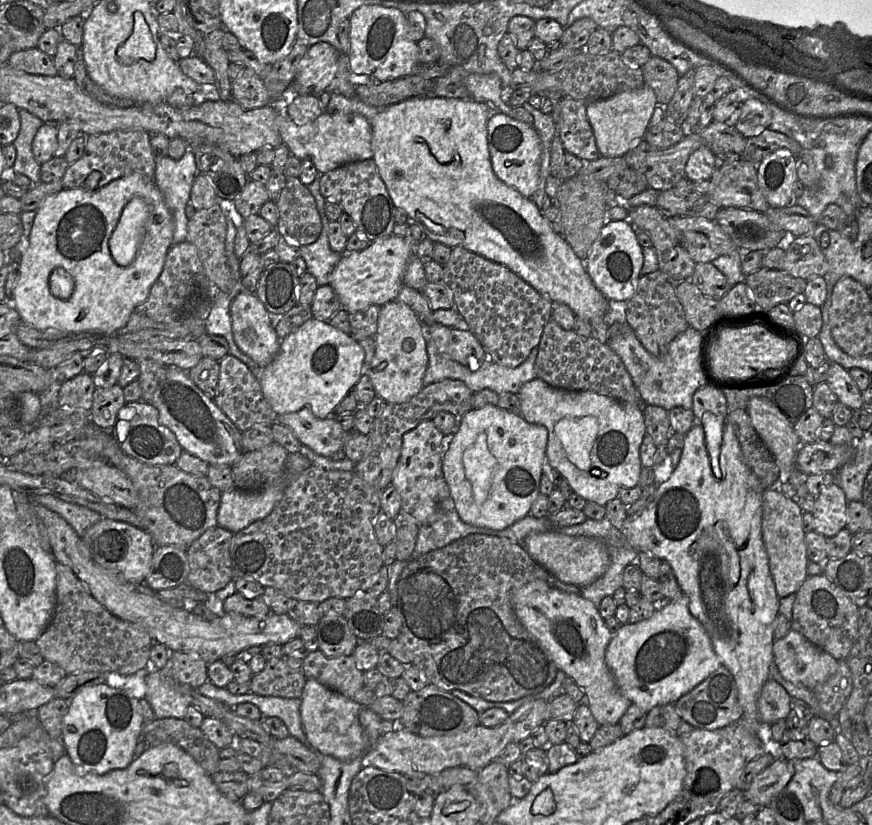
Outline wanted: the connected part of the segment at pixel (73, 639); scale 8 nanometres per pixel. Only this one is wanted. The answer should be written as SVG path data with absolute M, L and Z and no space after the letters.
M56 563L56 605L52 620L43 634L35 641L45 660L60 666L67 674L90 671L106 671L132 675L146 669L154 641L140 625L123 621L106 610L88 591L72 569Z

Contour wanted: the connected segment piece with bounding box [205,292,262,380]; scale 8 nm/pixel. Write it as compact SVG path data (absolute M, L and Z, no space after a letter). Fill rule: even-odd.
M218 292L205 321L205 329L209 334L223 336L229 345L229 353L242 361L259 380L262 368L240 350L233 336L230 307L234 297L225 292Z

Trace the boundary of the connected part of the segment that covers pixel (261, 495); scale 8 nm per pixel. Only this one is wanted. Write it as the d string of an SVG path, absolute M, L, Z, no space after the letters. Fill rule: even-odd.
M273 485L263 491L232 489L221 494L217 514L218 526L237 533L255 521L267 517L281 500L284 485Z

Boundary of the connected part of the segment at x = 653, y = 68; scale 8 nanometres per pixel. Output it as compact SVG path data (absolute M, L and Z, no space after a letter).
M652 55L640 69L644 85L654 91L658 104L667 105L677 89L680 78L676 68L663 58Z

